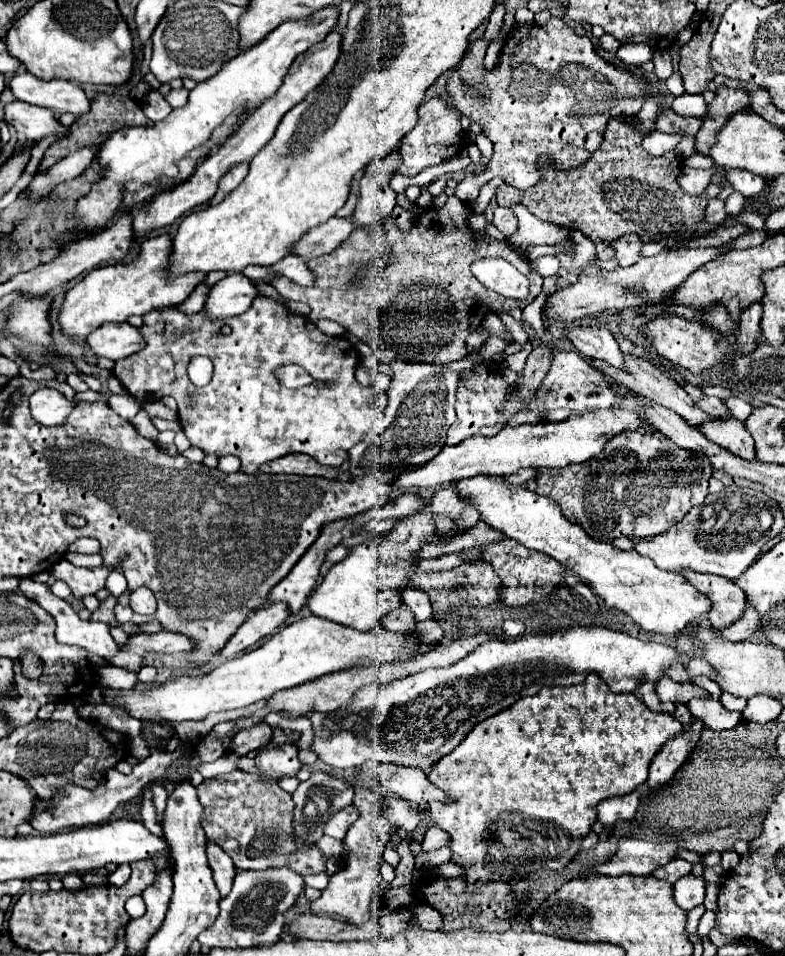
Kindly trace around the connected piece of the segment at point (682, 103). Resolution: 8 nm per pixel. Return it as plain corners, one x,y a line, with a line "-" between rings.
682,93
678,97
674,97
672,105
670,105
678,115
700,115
700,117
706,117
706,109
708,109
708,103
702,99
702,95
688,95
688,93

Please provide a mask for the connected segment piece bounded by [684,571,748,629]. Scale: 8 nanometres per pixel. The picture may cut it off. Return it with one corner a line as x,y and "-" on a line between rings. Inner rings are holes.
686,571
684,577
690,583
694,583
694,587
700,593
710,597
712,611
708,615
708,621
714,629
728,627
730,623
738,621
742,617
742,613
746,611
746,607
748,607
746,593
736,583
732,583
730,579
692,573
692,571

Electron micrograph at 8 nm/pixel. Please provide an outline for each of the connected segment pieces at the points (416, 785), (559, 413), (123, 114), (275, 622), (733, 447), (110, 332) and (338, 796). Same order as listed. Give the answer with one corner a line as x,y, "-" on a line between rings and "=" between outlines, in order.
380,765
380,787
384,795
414,801
416,805
428,805
430,801
446,803
450,797
430,783
422,769
408,769
396,765
=
556,351
553,354
551,366
542,381
542,389
538,391
538,411
544,421
568,419
570,415
578,415
580,411
596,411
606,409
616,403
612,389
604,381
604,375
580,357
578,351
=
96,95
96,99
92,101
92,109
90,113
82,115
82,117
76,117
76,121
72,123
70,127
70,135
68,139
60,139
56,143
52,143
42,159
42,165
40,169
44,167
50,167
54,163
58,163
64,155
76,151
76,149
82,149
82,147
88,147
92,145
94,141
104,141
108,135
112,135
114,131
122,129
122,125
152,125
152,121
142,113
140,109
140,103
134,101
132,97
122,97
122,95
=
270,603
266,607
256,609
246,619
246,623
242,623
242,627
238,627
238,631
230,637
230,641
220,651
220,655
228,659
244,653
248,647
252,647
254,643
258,643
260,639
272,635
278,627
282,627
288,621
288,617
290,617
290,611
286,603
=
720,419
720,421
712,421
706,423
700,429
712,443
724,447
726,451
730,451
736,457
742,457
746,461
754,461
754,439
752,435
746,431
744,423
740,423
738,419
=
104,323
86,337
86,343
94,355
112,361
138,353
146,347
140,329
128,323
=
312,771
312,777
304,783
298,785
298,789
294,791
292,799
296,803
296,809
294,809
294,831
292,831
292,837
296,841
296,847
302,849
302,847
312,847
318,843
318,839
322,837
322,829
326,825
326,821
338,813
342,807
350,805
352,803
352,797
354,797
354,785
342,777
336,777
336,775
330,775
330,773
324,773
324,771

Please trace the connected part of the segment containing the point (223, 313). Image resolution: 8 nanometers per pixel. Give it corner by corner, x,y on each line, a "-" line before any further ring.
228,275
226,279
218,281
212,287
208,301
204,305
204,311
212,319
236,317
244,313
256,297
262,297
262,295
254,281
250,281
244,275

